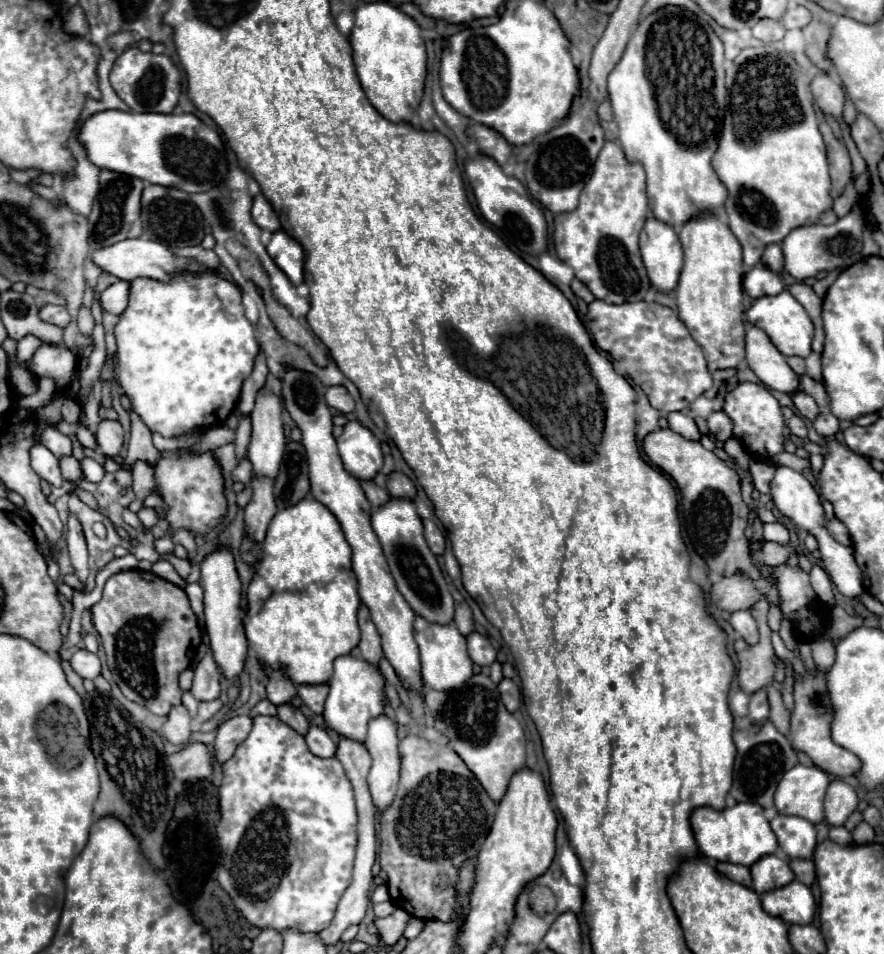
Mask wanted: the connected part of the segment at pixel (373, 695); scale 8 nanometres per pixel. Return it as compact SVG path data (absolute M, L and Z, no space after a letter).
M346 654L334 660L334 674L328 686L330 694L326 698L326 710L324 710L326 724L342 736L364 742L368 720L382 714L384 708L384 676L374 664L366 662L364 658Z

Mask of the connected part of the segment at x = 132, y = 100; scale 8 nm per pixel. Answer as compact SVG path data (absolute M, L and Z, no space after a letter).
M130 46L118 56L110 72L110 82L114 92L128 104L132 112L170 114L176 108L182 92L180 72L174 62L166 54L142 52L138 46Z

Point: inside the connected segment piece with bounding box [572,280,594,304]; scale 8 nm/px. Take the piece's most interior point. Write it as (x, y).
(578, 288)

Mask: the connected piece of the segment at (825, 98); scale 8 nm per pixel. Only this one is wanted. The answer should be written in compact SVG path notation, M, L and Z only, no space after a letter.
M820 72L812 80L810 90L812 90L812 96L814 96L816 104L820 106L820 110L832 114L836 120L842 120L842 108L844 108L846 94L844 94L842 86L830 74Z

